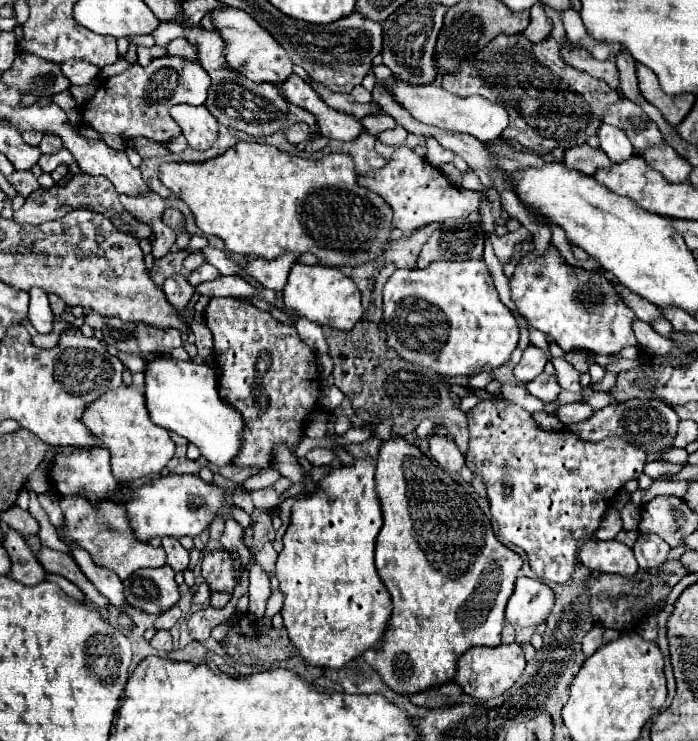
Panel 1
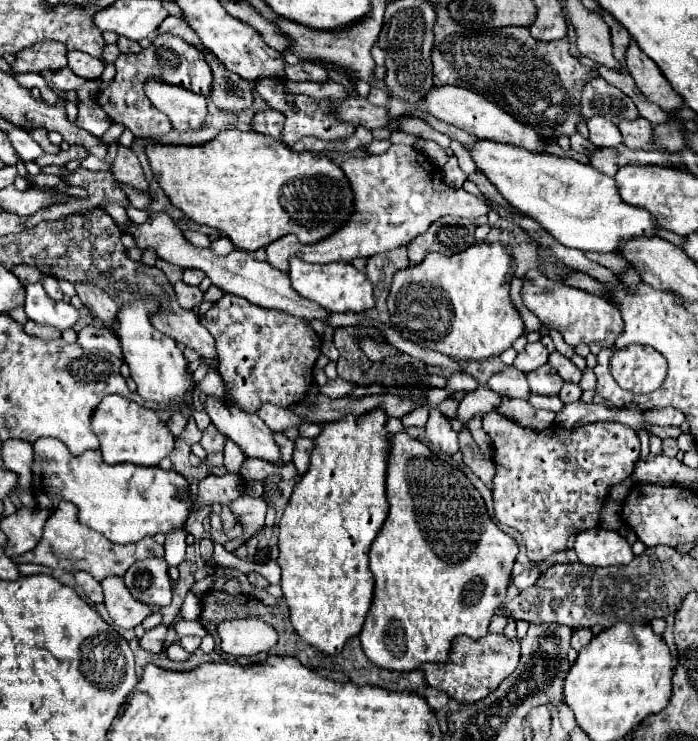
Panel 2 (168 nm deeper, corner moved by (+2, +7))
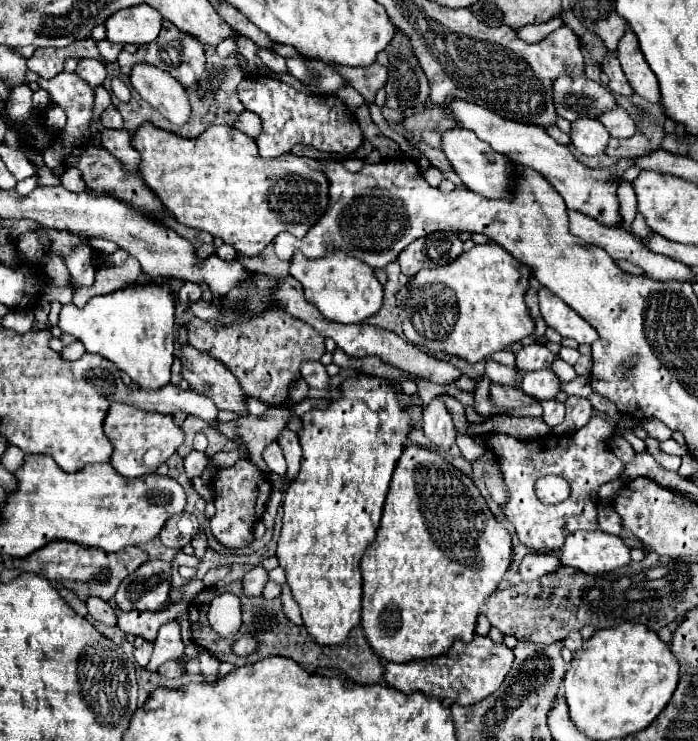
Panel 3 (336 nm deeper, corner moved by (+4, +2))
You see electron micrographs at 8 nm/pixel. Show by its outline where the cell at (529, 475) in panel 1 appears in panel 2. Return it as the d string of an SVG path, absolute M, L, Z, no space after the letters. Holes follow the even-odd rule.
M489 412L483 418L483 430L489 434L493 444L493 460L497 464L493 500L495 500L495 518L519 530L523 534L527 556L531 562L539 564L547 556L555 552L563 552L567 548L567 538L575 532L599 526L601 508L609 494L609 488L623 482L631 476L635 464L639 462L639 438L631 428L625 428L617 422L597 422L585 424L575 430L563 428L547 428L543 432L535 432L531 428L523 428L513 420Z

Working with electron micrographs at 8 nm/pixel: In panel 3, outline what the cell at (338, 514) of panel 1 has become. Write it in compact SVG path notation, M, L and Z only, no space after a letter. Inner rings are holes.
M359 375L357 379L345 381L341 391L341 399L331 401L329 409L311 409L301 417L301 471L285 491L283 527L277 541L277 559L287 573L293 599L301 607L303 625L319 645L341 645L349 637L349 631L361 621L363 581L359 561L365 549L377 537L389 481L407 443L407 433L411 431L411 423L405 411L399 407L395 391L389 387L387 379Z

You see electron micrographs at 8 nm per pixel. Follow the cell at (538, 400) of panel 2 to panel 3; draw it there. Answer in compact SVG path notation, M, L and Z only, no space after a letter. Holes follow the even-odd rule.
M491 383L491 401L499 407L507 407L507 409L523 409L527 405L539 403L535 397L525 395L521 389L517 387L503 387L503 385L495 385Z

